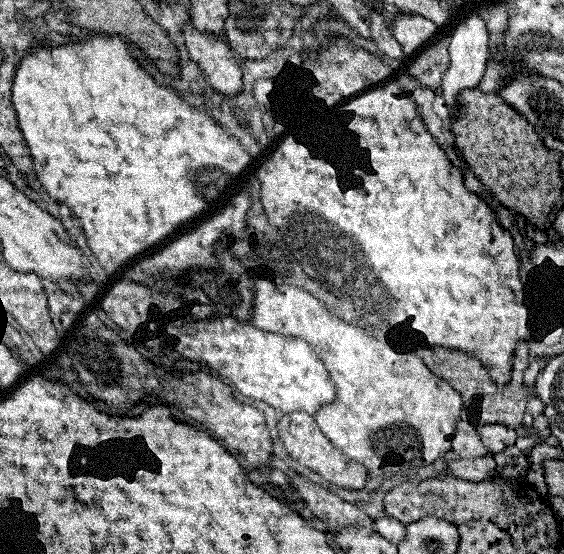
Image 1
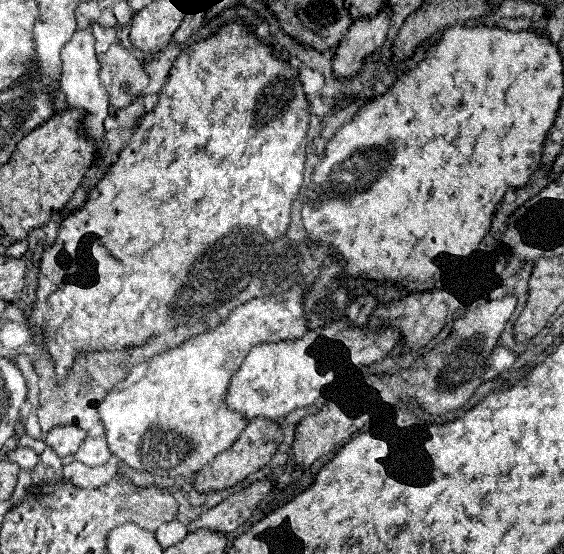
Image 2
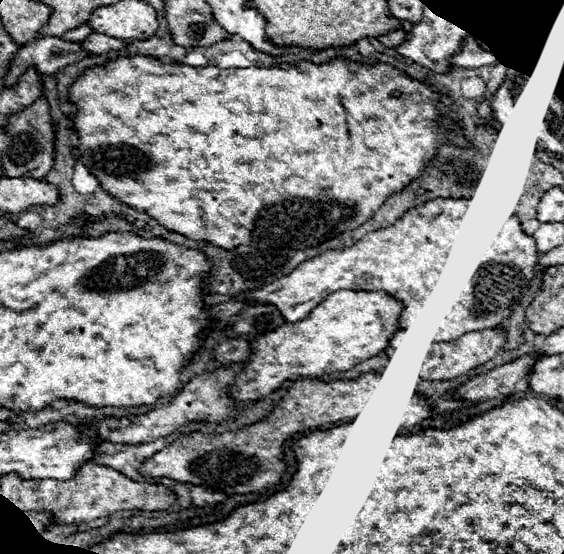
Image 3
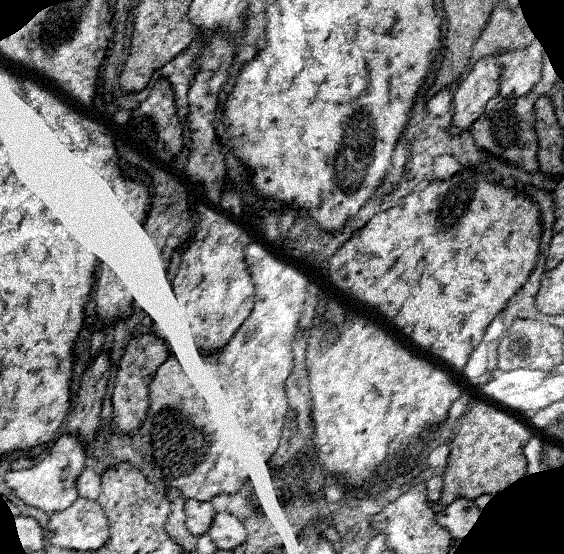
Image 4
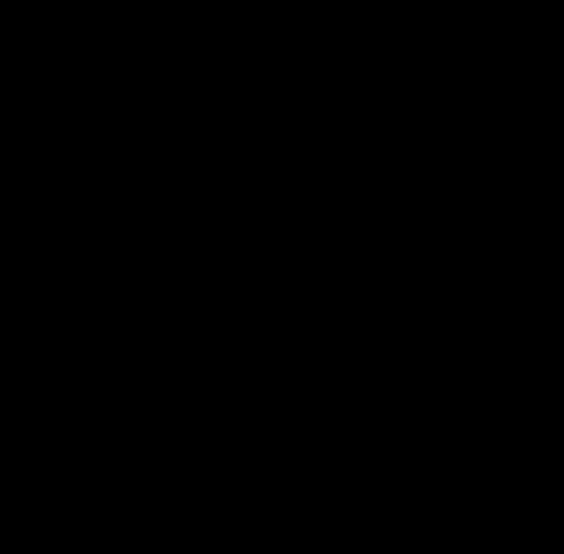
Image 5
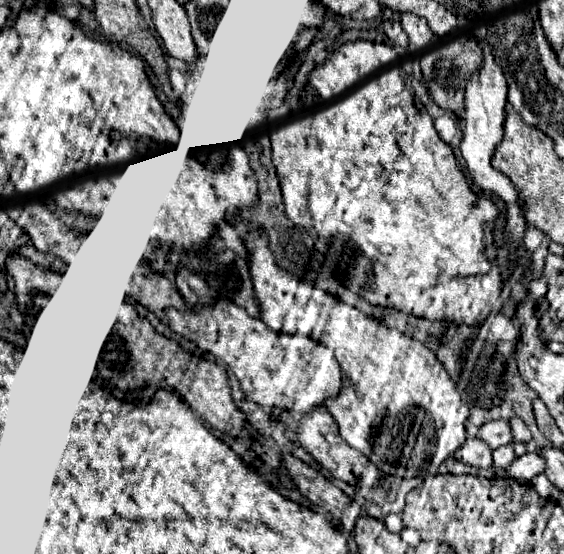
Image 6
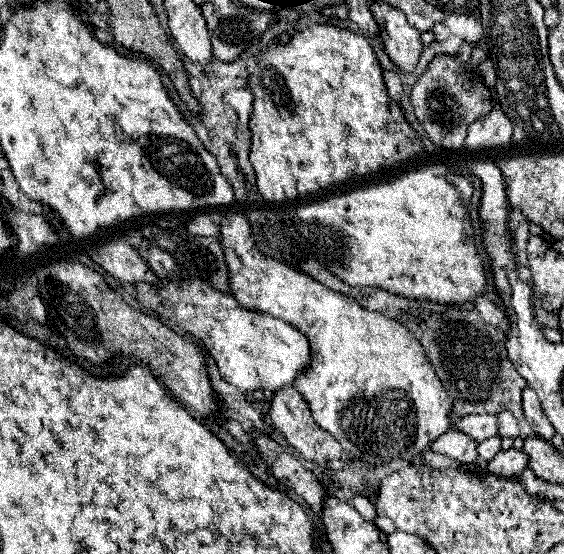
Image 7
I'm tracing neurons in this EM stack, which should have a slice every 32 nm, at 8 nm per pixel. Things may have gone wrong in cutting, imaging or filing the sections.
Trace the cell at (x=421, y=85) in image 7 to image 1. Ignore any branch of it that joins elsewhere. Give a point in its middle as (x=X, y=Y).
(x=429, y=60)

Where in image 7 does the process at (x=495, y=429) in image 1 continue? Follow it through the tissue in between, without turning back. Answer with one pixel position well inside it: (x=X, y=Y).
(x=479, y=427)

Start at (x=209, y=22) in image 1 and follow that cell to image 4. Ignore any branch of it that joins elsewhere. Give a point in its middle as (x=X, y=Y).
(x=522, y=70)

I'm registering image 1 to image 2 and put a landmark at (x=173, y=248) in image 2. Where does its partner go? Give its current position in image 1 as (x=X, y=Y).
(x=379, y=235)

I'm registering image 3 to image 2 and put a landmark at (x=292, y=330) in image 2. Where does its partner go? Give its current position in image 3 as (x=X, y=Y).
(x=302, y=309)

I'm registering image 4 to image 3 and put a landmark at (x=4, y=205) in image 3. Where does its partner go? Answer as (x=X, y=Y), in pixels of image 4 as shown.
(x=467, y=83)

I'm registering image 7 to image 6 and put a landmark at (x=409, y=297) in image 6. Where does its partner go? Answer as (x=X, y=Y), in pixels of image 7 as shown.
(x=389, y=280)

